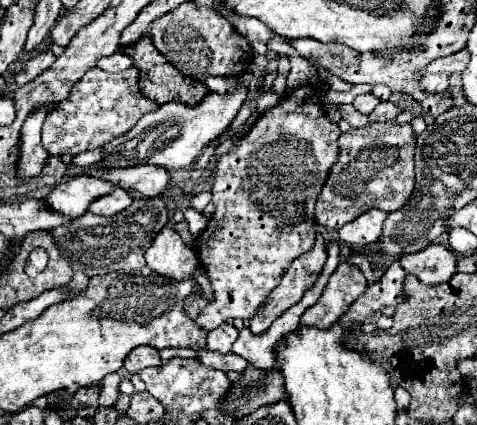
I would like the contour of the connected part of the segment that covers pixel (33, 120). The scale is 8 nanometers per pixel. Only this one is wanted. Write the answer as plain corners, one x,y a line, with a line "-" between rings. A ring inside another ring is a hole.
55,104
39,106
23,122
21,138
19,138
19,162
17,162
17,178
21,182
27,182
35,176
41,176
41,172
47,164
49,152
45,152
43,144
41,144
41,126
53,106

